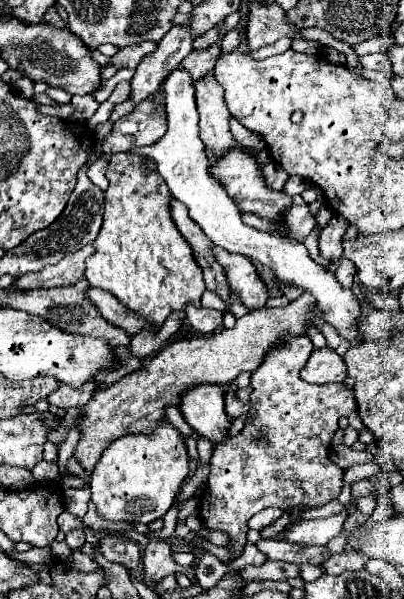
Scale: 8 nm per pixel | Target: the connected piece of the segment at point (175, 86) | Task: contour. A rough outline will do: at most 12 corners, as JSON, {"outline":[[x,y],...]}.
{"outline":[[194,80],[162,82],[168,132],[154,158],[172,196],[216,246],[314,294],[356,344],[360,302],[302,242],[248,228],[208,172]]}

